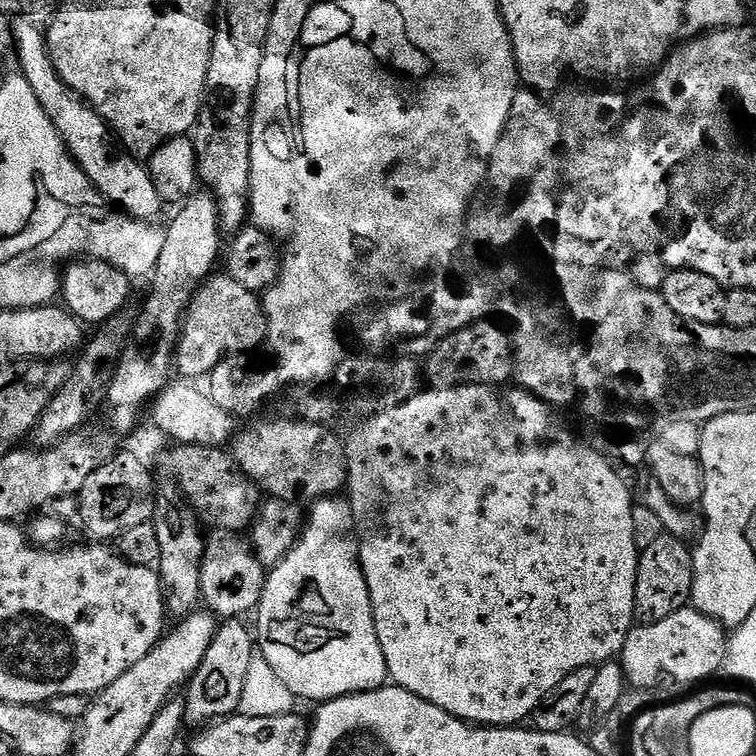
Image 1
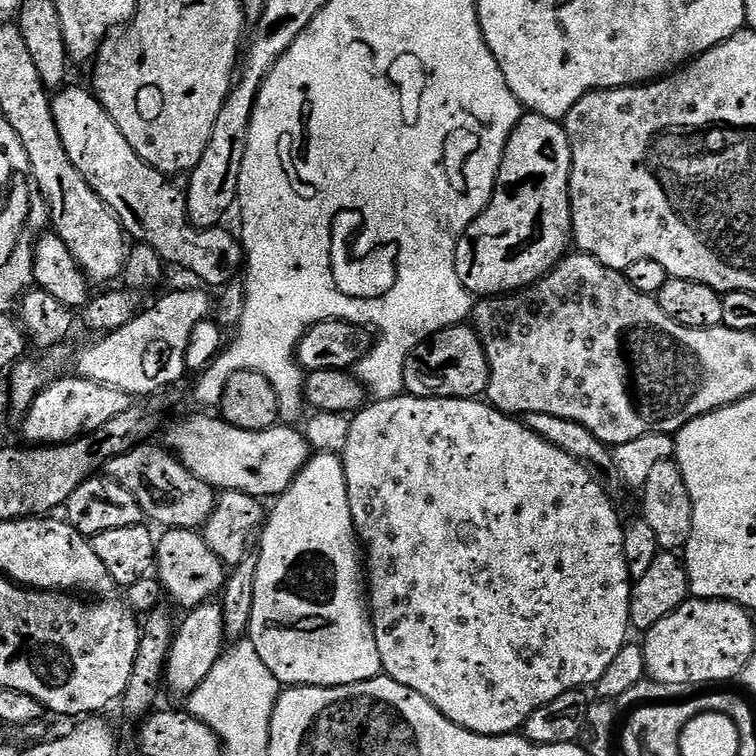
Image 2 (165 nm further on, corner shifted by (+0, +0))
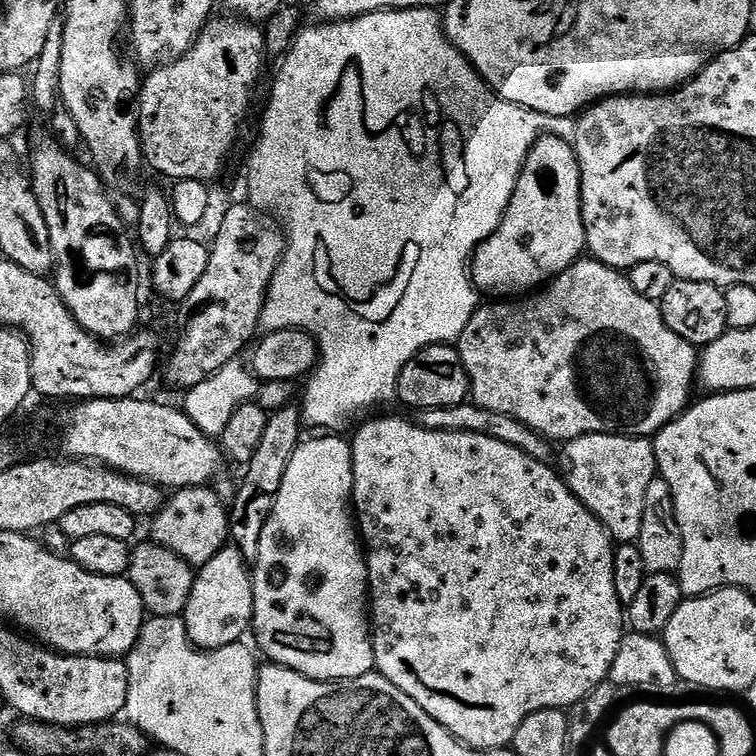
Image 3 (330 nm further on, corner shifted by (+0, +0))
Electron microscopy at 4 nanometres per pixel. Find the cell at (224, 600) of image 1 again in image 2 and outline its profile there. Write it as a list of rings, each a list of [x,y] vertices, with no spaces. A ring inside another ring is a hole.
[[[169,528],[159,533],[156,542],[155,575],[160,581],[161,589],[184,610],[197,608],[199,604],[207,604],[212,596],[221,591],[226,579],[226,566],[210,550],[199,531],[190,528]]]

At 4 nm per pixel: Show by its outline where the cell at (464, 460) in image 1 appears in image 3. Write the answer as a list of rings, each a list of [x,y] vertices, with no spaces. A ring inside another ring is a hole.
[[[386,416],[382,420],[368,420],[356,432],[356,437],[351,437],[352,445],[352,473],[354,474],[354,486],[352,487],[352,506],[354,520],[358,525],[359,535],[362,537],[363,547],[366,549],[368,562],[368,599],[370,601],[370,631],[372,633],[372,649],[376,659],[375,671],[385,676],[394,686],[401,688],[430,718],[434,718],[443,728],[450,730],[463,744],[472,748],[487,750],[489,748],[508,748],[511,745],[514,734],[530,714],[538,714],[538,710],[550,710],[559,708],[571,710],[579,700],[586,698],[594,686],[605,683],[608,680],[608,671],[614,662],[614,654],[618,654],[618,646],[626,635],[626,608],[618,598],[618,590],[614,590],[614,541],[608,535],[602,522],[590,511],[578,497],[568,488],[563,475],[555,472],[552,464],[543,464],[530,454],[522,454],[522,450],[514,450],[514,446],[506,446],[506,442],[498,442],[498,438],[490,438],[482,434],[470,434],[469,432],[439,432],[438,430],[426,430],[418,426],[411,419],[399,420],[396,416]]]

